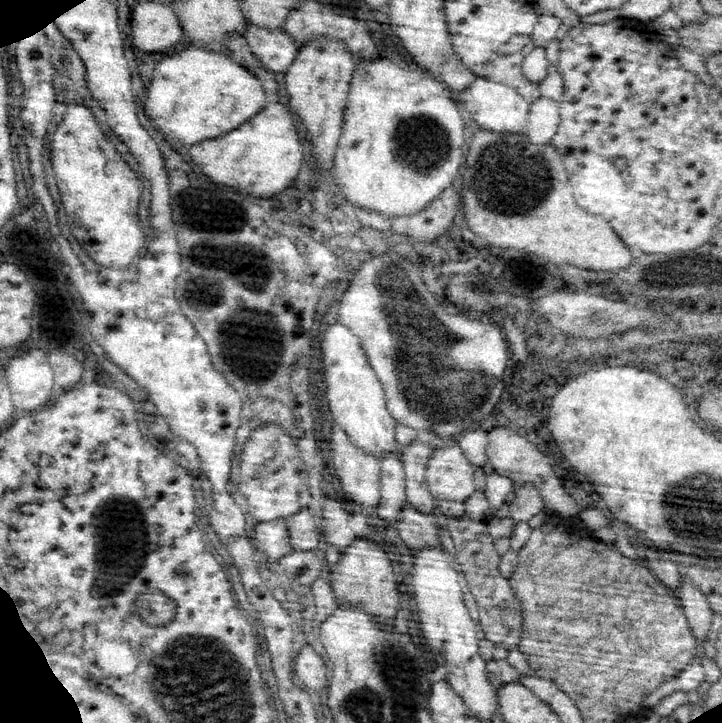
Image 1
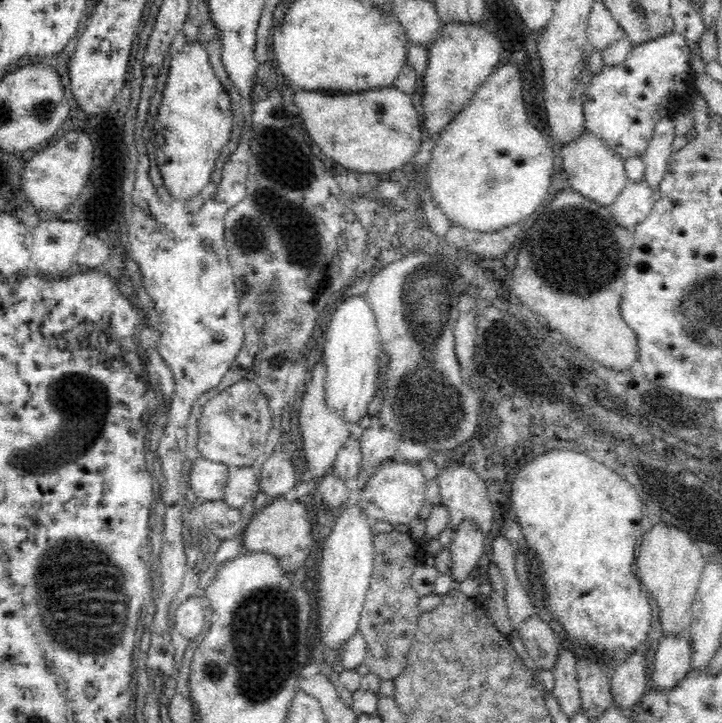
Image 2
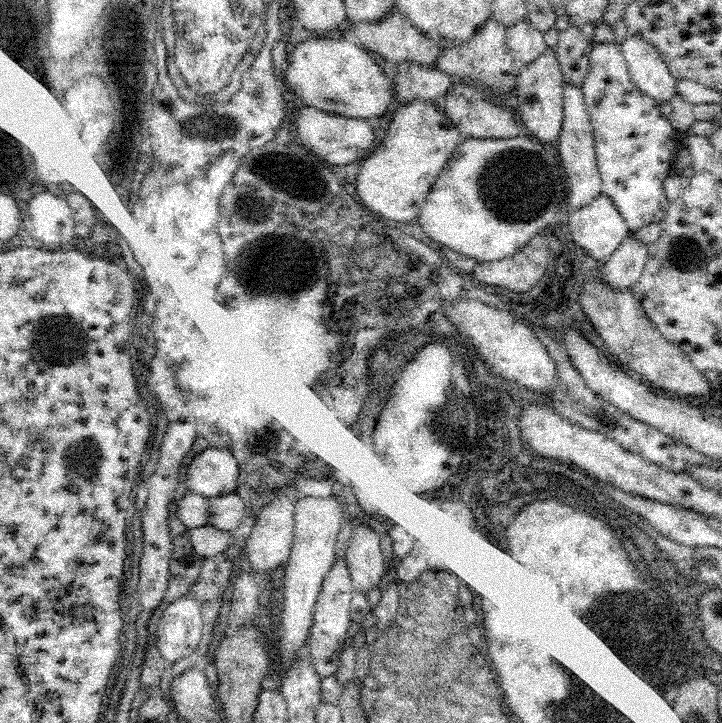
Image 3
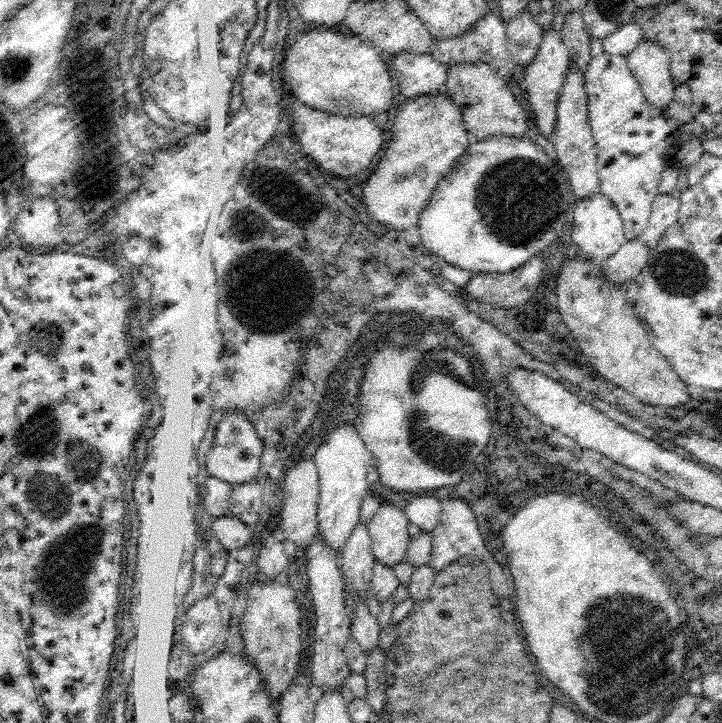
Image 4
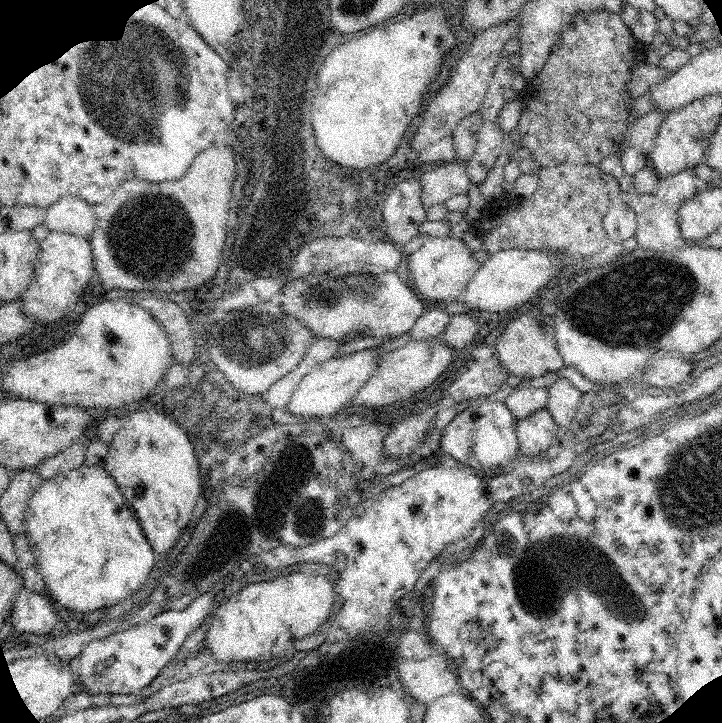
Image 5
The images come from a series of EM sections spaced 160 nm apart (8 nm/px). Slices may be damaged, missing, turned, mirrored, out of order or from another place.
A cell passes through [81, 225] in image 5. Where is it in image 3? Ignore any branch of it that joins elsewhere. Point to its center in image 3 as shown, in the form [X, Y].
[624, 268]

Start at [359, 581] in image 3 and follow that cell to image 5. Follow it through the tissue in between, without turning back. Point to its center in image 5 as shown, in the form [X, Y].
[439, 269]

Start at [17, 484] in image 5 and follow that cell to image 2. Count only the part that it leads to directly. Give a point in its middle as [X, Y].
[418, 16]

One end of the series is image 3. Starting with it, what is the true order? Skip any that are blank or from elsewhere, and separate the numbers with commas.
3, 4, 1, 2, 5

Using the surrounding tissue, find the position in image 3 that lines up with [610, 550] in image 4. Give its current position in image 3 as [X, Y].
[610, 536]

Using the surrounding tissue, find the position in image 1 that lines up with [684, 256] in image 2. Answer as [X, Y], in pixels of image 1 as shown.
[609, 129]

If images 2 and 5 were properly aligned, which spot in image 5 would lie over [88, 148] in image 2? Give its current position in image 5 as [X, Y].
[319, 705]

